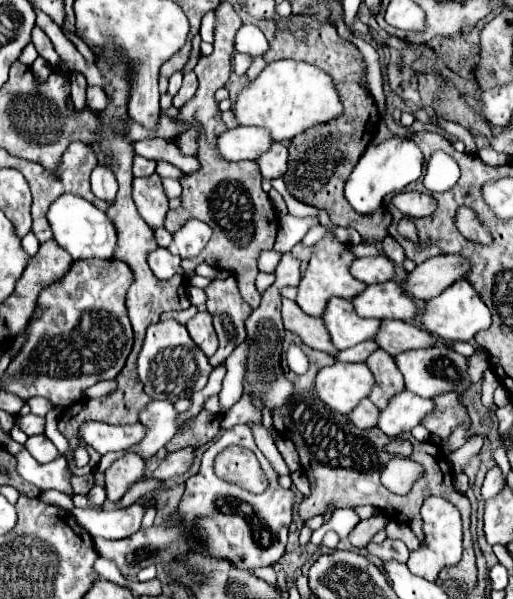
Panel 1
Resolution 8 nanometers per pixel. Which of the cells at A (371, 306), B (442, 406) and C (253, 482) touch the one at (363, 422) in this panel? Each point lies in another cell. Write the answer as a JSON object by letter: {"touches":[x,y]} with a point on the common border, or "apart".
{"A":"apart","B":"apart","C":"apart"}

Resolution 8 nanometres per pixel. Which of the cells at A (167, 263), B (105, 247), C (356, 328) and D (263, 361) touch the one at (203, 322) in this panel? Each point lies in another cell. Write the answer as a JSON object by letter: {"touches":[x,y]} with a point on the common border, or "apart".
{"A":"apart","B":"apart","C":"apart","D":"apart"}

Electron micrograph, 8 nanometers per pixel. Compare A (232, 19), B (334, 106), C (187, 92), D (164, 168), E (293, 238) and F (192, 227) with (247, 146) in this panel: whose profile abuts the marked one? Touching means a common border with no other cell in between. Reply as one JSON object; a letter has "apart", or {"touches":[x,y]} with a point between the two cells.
{"A":{"touches":[228,159]},"B":{"touches":[261,127]},"C":"apart","D":"apart","E":"apart","F":"apart"}

